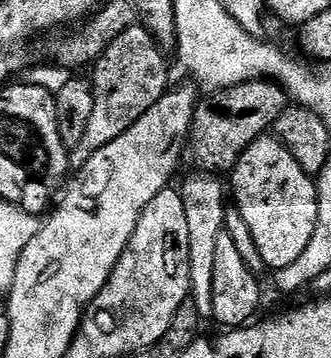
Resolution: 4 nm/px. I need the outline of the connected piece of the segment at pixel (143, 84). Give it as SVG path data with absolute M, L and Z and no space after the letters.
M141 24L126 30L101 54L90 72L94 111L82 142L71 149L70 160L73 165L90 162L90 158L94 158L102 146L110 146L110 142L124 134L146 110L161 100L170 86L168 66L163 55L163 49Z

